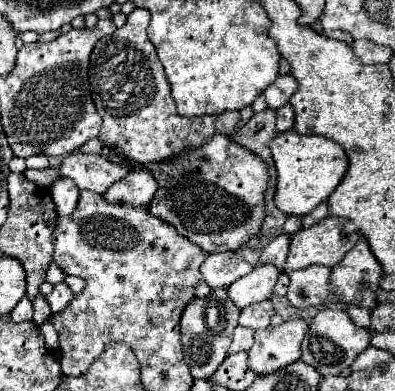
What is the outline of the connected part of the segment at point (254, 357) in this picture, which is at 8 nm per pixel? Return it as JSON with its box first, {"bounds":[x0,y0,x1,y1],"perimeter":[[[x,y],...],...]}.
{"bounds":[249,315,309,375],"perimeter":[[[297,315],[277,327],[269,325],[267,329],[255,331],[255,343],[249,349],[249,367],[257,375],[265,375],[299,361],[301,341],[307,331],[309,325]]]}

